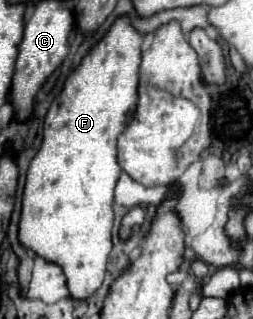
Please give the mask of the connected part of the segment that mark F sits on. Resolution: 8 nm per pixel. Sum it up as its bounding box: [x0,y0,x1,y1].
[19,18,143,300]

